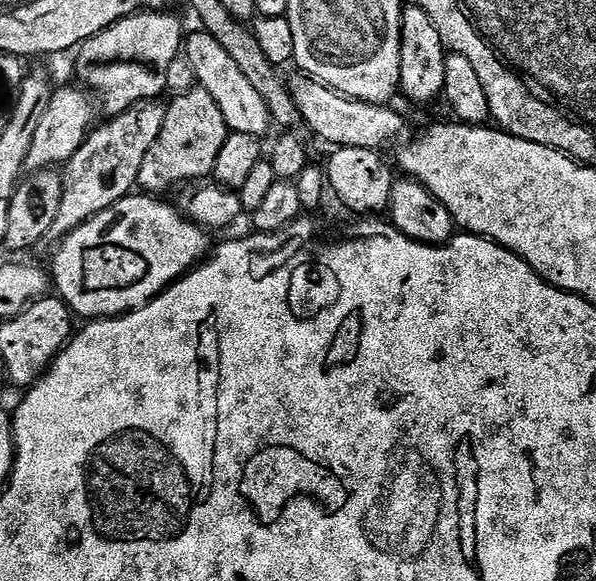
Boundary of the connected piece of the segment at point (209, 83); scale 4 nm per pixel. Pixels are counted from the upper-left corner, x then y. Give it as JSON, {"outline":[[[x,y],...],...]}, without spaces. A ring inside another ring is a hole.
{"outline":[[[203,32],[187,35],[182,46],[182,54],[185,59],[188,57],[189,68],[196,73],[196,78],[200,81],[197,82],[199,89],[210,92],[218,108],[222,108],[222,116],[226,120],[229,131],[264,136],[268,125],[273,125],[273,116],[266,108],[266,100],[258,96],[254,84],[250,84],[250,80],[242,76],[238,64],[234,64],[234,56],[230,56],[230,52],[226,52],[226,48],[222,48],[222,44],[214,40],[214,36]]]}

